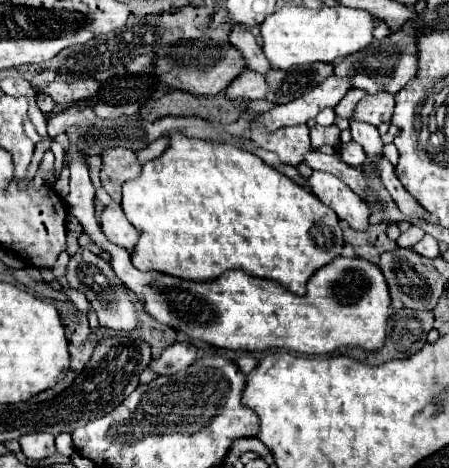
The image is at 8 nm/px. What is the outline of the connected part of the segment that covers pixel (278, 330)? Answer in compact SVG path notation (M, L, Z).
M73 127L67 135L71 141L71 191L65 197L65 203L81 223L83 233L87 233L95 245L111 255L111 267L117 277L137 295L145 311L159 323L165 323L191 339L231 351L287 349L305 355L325 355L339 347L361 347L365 351L377 351L383 347L387 319L393 315L393 307L383 273L367 259L339 257L321 267L309 279L305 297L297 297L275 281L253 277L243 271L227 271L215 281L195 283L157 271L143 273L135 269L129 251L111 243L103 235L95 217L95 187L83 163L85 157L77 147L81 131Z

